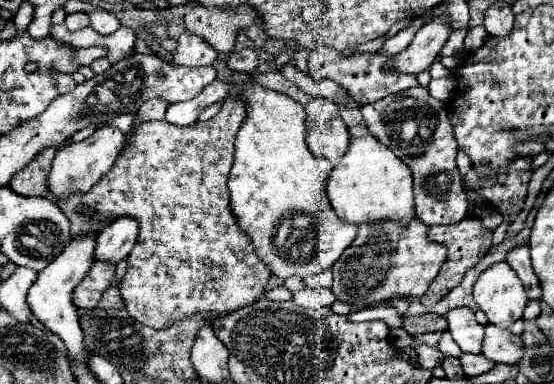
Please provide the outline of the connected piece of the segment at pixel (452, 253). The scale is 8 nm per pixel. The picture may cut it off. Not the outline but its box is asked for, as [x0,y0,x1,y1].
[421,217,493,305]

